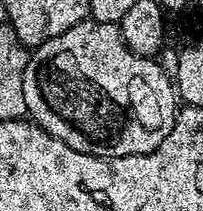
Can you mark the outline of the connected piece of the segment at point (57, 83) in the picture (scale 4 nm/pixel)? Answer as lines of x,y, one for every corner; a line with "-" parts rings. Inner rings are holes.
85,20
79,22
74,28
62,32
62,36
47,38
43,44
31,51
28,63
24,69
22,80
22,92
26,96
26,108
31,121
43,128
48,134
53,134
58,140
62,140
70,148
74,148
83,154
98,156
99,158
121,158
122,156
134,156
135,154
149,154
170,136
170,128
174,128
174,120
178,109
178,95
171,77
164,75
164,70
159,66
159,61
143,58
134,52
130,52
128,45
124,43
124,37
119,25
115,22
94,22

